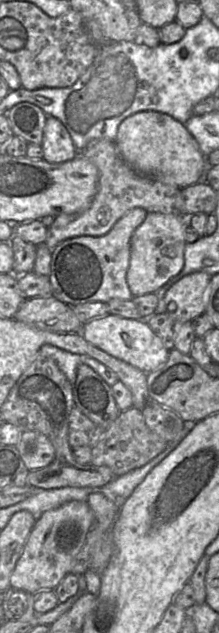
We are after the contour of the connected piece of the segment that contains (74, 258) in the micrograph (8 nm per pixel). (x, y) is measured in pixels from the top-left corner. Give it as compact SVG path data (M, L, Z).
M136 207L123 215L105 235L82 235L59 243L52 250L49 274L51 295L70 306L89 302L108 303L114 298L131 300L134 296L126 280L130 262L131 238L147 214L145 209Z

